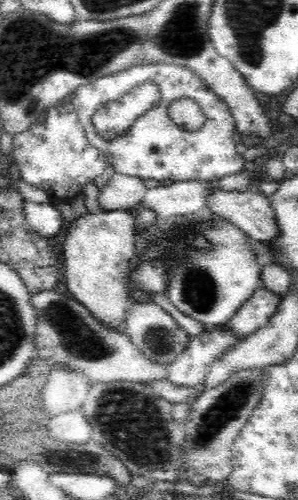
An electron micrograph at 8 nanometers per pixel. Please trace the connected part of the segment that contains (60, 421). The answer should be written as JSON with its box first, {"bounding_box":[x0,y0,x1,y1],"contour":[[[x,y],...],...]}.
{"bounding_box":[48,409,92,444],"contour":[[[82,409],[53,416],[48,424],[48,433],[54,441],[75,444],[92,441],[92,428]]]}

